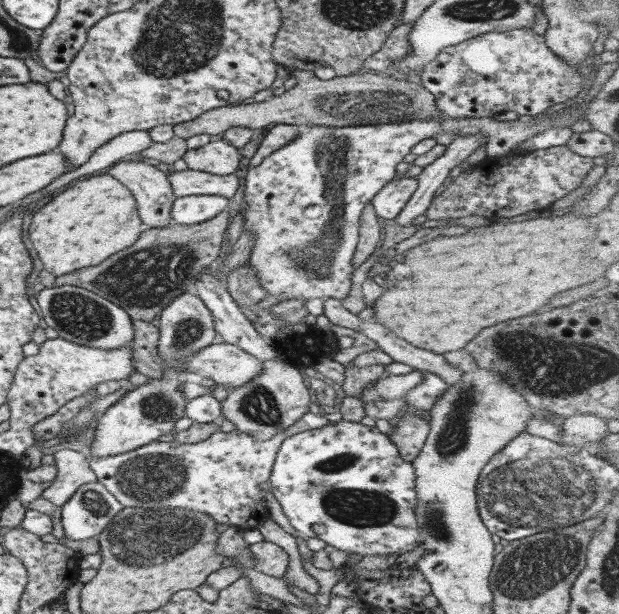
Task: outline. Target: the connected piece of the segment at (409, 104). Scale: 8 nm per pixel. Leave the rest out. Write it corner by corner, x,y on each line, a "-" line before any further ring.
299,66
297,69
290,70
290,76
294,76
298,83
296,86
292,87
290,90
286,90
282,95
280,96
272,96
269,97
267,100
264,100
263,102
254,102
252,104
236,104
234,106
224,106
216,109
212,109
210,111
207,111
206,113
203,113
202,115
199,115
196,117
196,119
192,119
192,121
187,121
184,123
176,124
173,127
173,131
176,136
181,137
182,139
187,140
189,137
194,137
194,135
198,135
201,133
207,133
208,135
222,135
224,130
230,129
234,126
240,126
240,127
251,127
253,130
267,126
267,125
276,125
276,124
288,124
288,125
295,125
299,126
302,125
311,125
311,126
330,126
330,127
341,127
341,126
357,126
357,125
367,125
367,124
387,124
387,123
399,123
399,122
407,122
408,119
426,119
426,118
438,118
439,120
445,120
446,118
452,118
447,117
447,115
443,115
443,113
440,113
437,110
437,107
435,107
435,97
430,93
421,83
412,82
409,79
402,79
400,77
394,77
384,75
383,77
379,74
372,74
371,72
366,72
365,74
352,74
344,77
335,76
334,78
330,80
322,80
317,78
314,75
314,72
312,72
312,68
310,67
302,67

